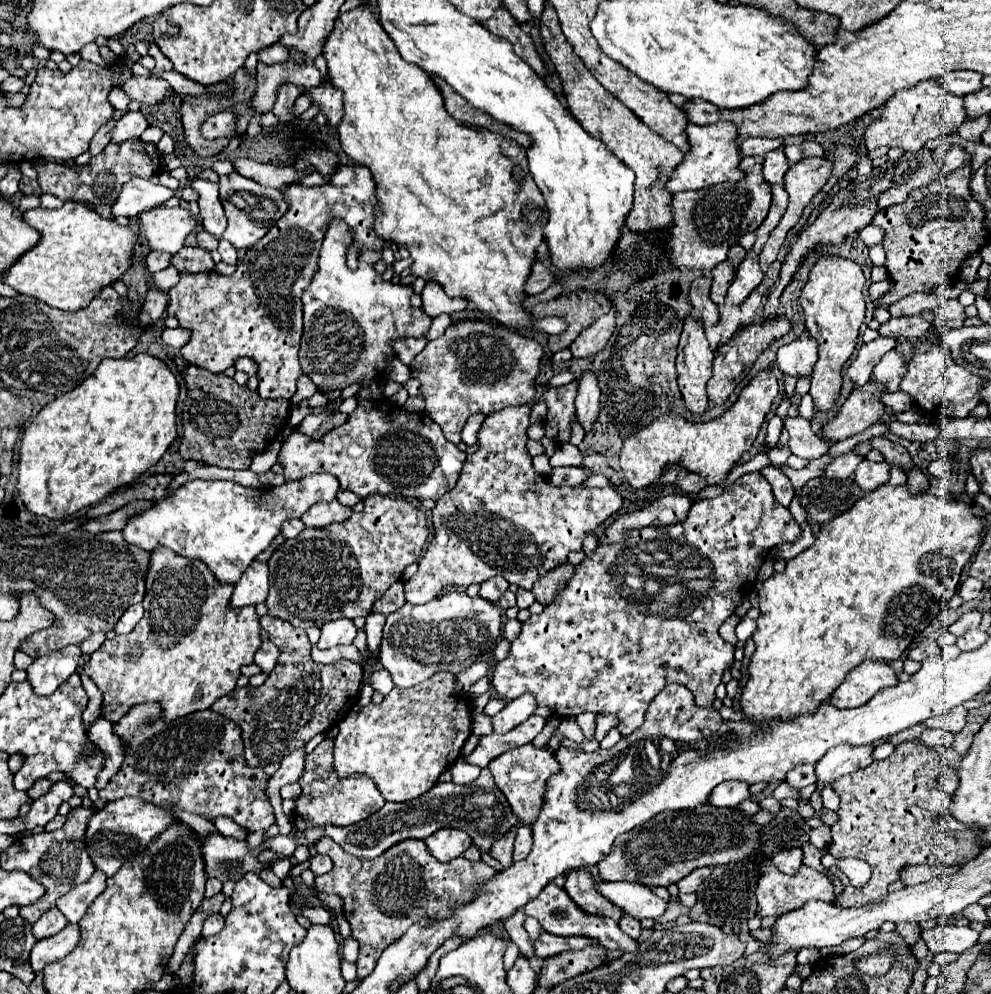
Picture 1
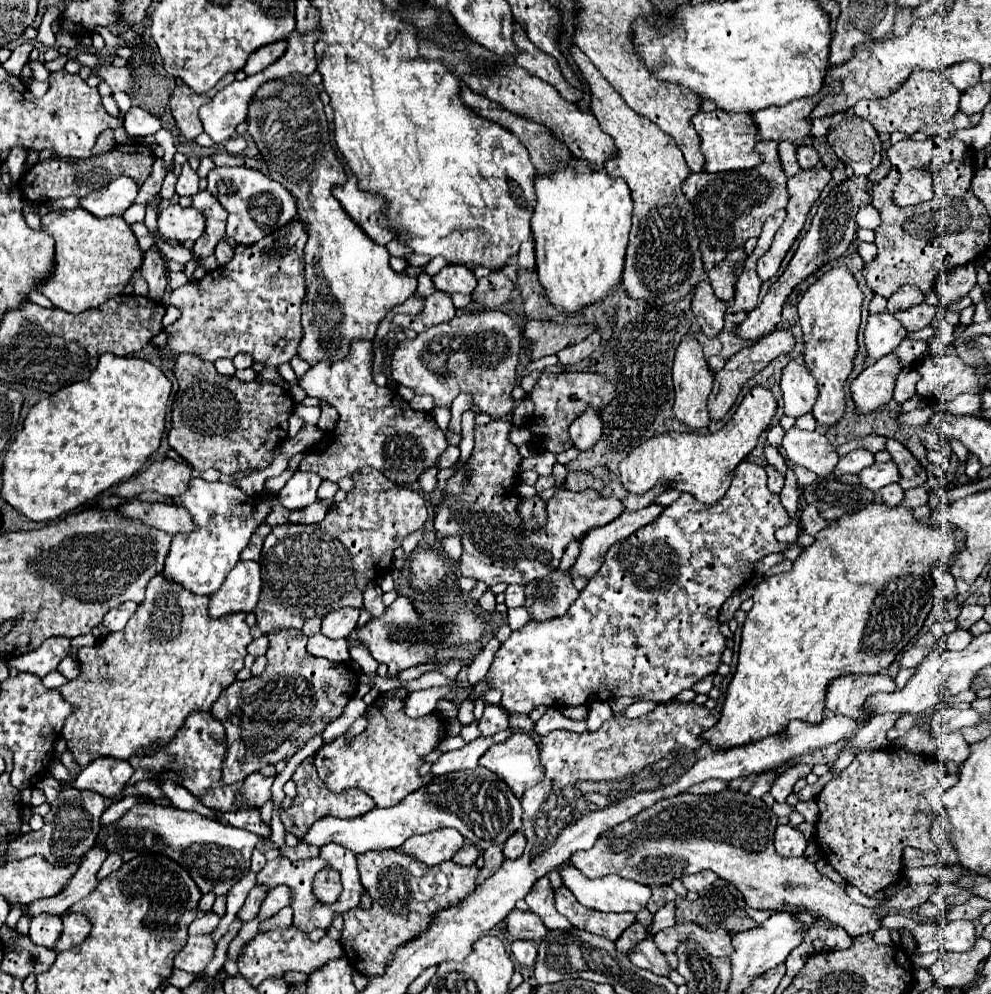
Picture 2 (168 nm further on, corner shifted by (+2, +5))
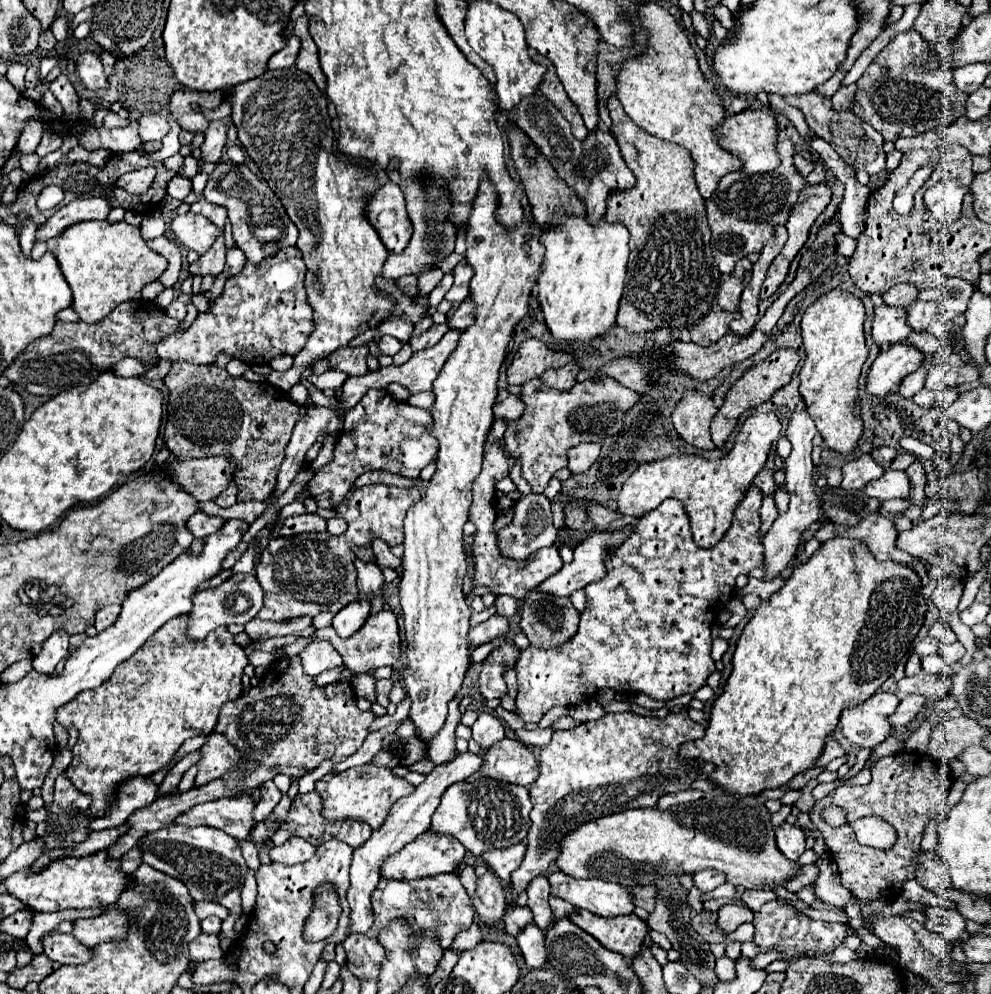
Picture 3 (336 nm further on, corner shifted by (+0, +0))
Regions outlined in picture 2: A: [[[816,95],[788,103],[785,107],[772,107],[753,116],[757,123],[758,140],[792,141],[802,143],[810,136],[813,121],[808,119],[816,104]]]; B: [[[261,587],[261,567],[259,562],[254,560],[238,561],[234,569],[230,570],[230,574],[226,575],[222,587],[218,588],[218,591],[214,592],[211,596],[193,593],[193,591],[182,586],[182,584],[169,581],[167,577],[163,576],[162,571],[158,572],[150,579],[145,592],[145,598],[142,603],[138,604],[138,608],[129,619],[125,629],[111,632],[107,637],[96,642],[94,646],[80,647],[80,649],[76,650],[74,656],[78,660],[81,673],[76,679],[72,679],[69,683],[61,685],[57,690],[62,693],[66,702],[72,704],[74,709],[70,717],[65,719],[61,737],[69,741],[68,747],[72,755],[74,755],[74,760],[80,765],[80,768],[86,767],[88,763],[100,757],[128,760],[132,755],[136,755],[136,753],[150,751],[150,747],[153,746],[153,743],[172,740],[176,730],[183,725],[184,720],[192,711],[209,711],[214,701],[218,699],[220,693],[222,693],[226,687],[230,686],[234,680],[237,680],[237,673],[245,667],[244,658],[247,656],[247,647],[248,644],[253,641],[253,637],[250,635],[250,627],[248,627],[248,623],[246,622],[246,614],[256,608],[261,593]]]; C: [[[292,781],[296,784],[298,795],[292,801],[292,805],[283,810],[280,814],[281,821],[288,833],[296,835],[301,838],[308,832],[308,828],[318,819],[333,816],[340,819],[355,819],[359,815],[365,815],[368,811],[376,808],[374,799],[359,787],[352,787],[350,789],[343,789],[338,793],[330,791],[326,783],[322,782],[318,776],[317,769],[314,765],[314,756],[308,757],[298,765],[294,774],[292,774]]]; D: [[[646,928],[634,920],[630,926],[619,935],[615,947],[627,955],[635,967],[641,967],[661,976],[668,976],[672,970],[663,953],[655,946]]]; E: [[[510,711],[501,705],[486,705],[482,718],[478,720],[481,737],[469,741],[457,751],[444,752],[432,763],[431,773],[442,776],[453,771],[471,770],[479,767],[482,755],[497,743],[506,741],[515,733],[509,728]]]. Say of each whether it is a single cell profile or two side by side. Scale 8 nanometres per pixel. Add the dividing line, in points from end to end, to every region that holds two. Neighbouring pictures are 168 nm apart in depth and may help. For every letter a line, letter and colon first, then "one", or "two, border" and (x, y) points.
A: one
B: two, border (211, 596), (207, 611), (213, 618), (239, 610), (246, 613)
C: one
D: two, border (648, 935), (636, 943), (625, 953)
E: two, border (508, 728), (499, 730), (494, 734), (481, 735)

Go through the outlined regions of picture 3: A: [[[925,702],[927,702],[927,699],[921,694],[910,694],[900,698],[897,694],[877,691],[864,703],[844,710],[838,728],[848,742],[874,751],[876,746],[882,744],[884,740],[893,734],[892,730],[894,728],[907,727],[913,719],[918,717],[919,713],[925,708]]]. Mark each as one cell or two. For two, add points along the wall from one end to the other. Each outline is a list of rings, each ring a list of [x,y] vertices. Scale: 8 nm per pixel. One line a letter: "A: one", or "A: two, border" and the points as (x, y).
A: two, border (900, 698), (888, 719), (894, 727)

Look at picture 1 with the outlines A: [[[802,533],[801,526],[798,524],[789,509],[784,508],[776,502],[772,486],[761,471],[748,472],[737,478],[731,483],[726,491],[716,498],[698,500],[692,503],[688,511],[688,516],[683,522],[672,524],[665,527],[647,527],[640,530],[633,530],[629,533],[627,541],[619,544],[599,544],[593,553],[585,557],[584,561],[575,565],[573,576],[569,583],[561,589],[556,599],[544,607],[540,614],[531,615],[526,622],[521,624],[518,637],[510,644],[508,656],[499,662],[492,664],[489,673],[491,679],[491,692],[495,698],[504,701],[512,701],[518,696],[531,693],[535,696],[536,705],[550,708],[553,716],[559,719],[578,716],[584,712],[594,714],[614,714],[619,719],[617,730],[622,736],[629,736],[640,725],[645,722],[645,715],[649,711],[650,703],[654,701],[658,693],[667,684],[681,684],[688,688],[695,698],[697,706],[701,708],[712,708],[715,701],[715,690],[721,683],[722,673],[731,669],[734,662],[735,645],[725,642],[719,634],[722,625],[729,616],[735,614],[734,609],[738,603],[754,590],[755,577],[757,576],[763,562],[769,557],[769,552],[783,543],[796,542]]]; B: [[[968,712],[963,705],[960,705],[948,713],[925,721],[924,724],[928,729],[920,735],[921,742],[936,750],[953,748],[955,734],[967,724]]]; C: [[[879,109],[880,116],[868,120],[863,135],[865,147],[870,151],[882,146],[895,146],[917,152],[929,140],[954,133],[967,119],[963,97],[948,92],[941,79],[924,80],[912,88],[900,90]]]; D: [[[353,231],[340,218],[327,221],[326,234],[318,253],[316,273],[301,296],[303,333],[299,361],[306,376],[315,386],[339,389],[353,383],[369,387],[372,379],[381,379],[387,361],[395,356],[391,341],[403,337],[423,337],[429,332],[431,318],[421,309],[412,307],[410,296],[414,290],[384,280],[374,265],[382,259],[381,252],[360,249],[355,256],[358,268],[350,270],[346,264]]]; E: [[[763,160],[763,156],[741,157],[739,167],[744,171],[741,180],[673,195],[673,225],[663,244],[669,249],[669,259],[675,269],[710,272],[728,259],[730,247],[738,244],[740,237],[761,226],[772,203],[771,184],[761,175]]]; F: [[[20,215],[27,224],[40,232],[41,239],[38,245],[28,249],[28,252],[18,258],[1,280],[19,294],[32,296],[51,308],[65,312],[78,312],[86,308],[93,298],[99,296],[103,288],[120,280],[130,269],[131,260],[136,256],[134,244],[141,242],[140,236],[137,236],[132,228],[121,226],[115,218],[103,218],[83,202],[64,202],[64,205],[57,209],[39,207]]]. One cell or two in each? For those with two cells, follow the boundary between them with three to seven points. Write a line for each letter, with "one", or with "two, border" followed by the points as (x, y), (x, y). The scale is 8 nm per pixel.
A: one
B: two, border (928, 729), (942, 728), (954, 734)
C: one
D: one
E: one
F: one

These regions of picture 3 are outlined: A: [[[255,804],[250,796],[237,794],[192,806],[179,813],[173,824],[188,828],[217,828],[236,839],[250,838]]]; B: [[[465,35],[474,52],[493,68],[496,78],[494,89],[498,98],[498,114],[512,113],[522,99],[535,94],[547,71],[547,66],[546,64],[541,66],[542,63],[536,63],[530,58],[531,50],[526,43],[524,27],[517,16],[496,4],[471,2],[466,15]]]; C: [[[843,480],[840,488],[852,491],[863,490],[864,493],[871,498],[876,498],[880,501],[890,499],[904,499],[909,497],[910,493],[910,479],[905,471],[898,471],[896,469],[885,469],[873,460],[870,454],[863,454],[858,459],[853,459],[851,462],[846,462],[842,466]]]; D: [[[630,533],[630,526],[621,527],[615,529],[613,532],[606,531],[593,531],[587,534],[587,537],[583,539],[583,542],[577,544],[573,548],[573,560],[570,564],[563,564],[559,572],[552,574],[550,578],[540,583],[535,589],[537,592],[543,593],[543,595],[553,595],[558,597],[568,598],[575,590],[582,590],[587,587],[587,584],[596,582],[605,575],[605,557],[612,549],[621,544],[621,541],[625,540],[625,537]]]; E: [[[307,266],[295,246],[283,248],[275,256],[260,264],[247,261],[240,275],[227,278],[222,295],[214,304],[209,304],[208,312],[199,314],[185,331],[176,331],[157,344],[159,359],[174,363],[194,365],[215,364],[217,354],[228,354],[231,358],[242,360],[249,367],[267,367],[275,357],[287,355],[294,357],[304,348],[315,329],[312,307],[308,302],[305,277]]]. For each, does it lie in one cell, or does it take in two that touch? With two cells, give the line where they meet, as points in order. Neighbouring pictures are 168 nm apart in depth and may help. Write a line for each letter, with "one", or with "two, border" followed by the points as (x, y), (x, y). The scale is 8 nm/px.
A: one
B: one
C: two, border (885, 469), (883, 474), (878, 479), (873, 479), (869, 482), (864, 490)
D: one
E: one

